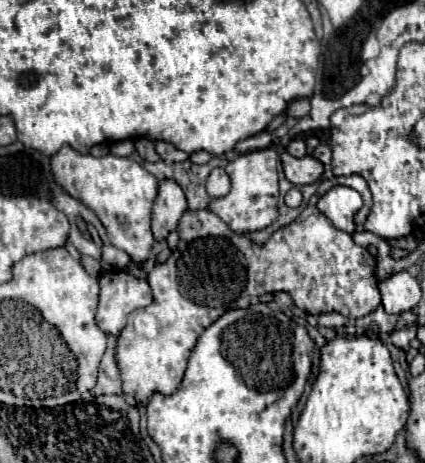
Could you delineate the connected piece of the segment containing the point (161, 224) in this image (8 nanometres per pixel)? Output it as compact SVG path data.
M161 181L151 217L151 231L155 241L167 239L167 235L177 229L177 223L185 211L187 201L181 187L175 181Z

